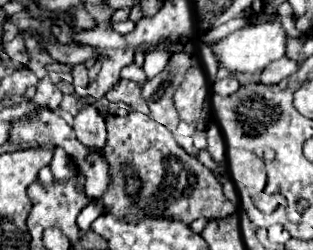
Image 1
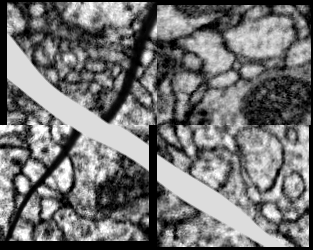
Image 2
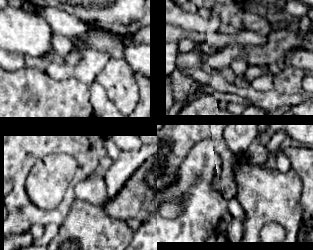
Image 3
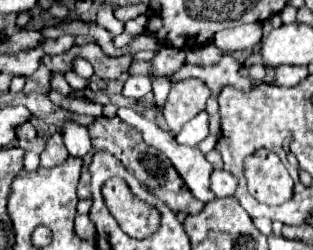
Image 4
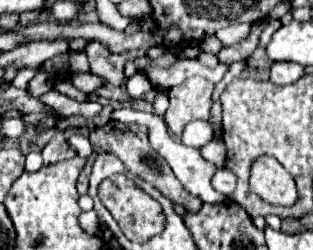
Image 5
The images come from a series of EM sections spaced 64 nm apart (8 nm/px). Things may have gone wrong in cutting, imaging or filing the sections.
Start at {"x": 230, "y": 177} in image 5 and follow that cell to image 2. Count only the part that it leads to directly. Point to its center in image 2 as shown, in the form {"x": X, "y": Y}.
{"x": 212, "y": 174}

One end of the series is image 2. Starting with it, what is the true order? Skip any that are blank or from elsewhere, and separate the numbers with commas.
2, 1, 3, 4, 5

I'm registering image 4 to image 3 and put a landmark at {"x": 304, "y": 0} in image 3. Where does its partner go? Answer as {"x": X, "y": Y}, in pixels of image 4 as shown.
{"x": 18, "y": 3}

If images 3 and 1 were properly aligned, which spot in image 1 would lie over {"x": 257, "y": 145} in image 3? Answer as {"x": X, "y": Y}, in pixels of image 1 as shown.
{"x": 76, "y": 149}

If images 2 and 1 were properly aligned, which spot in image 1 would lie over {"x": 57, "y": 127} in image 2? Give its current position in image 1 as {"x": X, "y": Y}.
{"x": 77, "y": 122}

